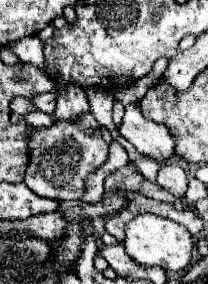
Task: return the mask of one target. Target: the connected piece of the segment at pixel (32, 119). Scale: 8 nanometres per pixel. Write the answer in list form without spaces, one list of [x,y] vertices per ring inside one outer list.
[[[39,110],[30,112],[24,116],[26,123],[30,126],[36,127],[48,127],[55,119],[52,115],[45,114]]]

